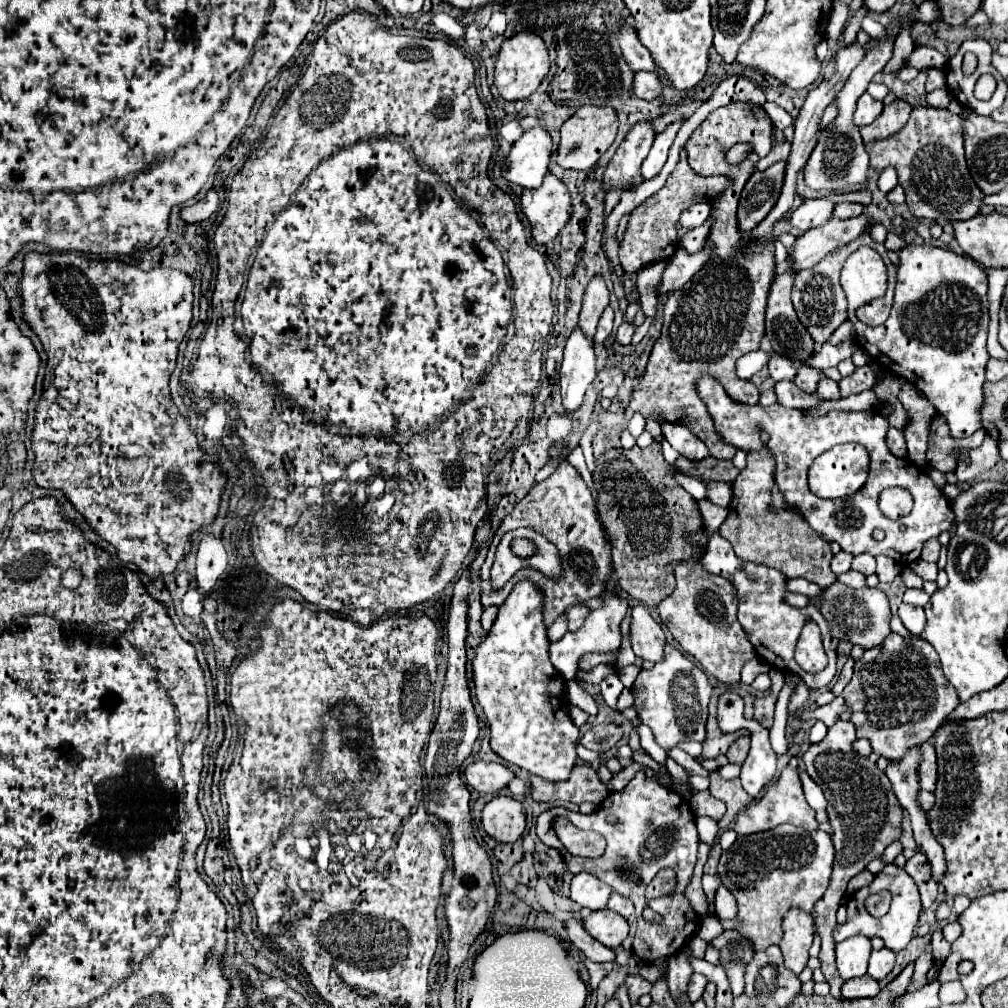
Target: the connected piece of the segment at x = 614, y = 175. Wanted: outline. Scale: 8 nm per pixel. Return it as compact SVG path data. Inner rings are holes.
M642 120L628 130L624 142L618 146L616 154L604 170L604 192L610 192L614 186L626 190L644 180L640 168L652 148L654 136L654 126L648 120Z

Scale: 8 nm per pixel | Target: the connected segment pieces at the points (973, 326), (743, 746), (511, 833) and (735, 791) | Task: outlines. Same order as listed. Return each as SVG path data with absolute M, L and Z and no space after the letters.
M908 244L898 254L900 268L892 314L882 326L864 326L856 318L852 318L850 322L856 326L856 340L862 350L866 350L882 368L886 368L890 374L906 378L920 392L924 392L924 396L934 404L934 408L942 416L946 416L950 434L954 438L970 436L972 432L982 428L978 406L982 404L982 384L986 380L984 368L990 358L986 352L988 276L974 258L960 256L956 252L928 244Z
M750 736L738 738L738 740L728 748L728 752L726 752L728 762L732 762L732 764L736 764L736 766L742 766L742 762L746 760L748 748L750 748Z
M496 796L482 810L482 826L496 842L516 842L526 828L524 806L510 796Z
M712 774L712 796L722 800L726 804L726 814L722 816L722 820L718 822L720 824L720 830L728 830L730 824L734 822L736 814L746 808L750 802L752 802L752 796L748 796L748 792L742 788L740 780L722 780L720 776Z

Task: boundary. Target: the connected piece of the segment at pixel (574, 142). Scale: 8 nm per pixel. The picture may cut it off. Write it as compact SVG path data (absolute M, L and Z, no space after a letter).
M586 104L580 106L564 124L562 124L562 138L558 146L558 158L556 162L562 168L572 168L572 170L586 170L592 168L598 158L612 146L616 132L618 132L618 114L614 108L608 106L594 106Z

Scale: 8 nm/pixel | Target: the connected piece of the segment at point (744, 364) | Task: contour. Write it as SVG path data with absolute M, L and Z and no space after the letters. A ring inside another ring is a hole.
M754 350L754 352L748 352L748 354L744 354L742 358L738 358L736 360L736 374L740 376L740 378L752 378L756 372L760 372L766 364L768 364L768 360L772 358L772 354L770 352L764 352L764 350Z

